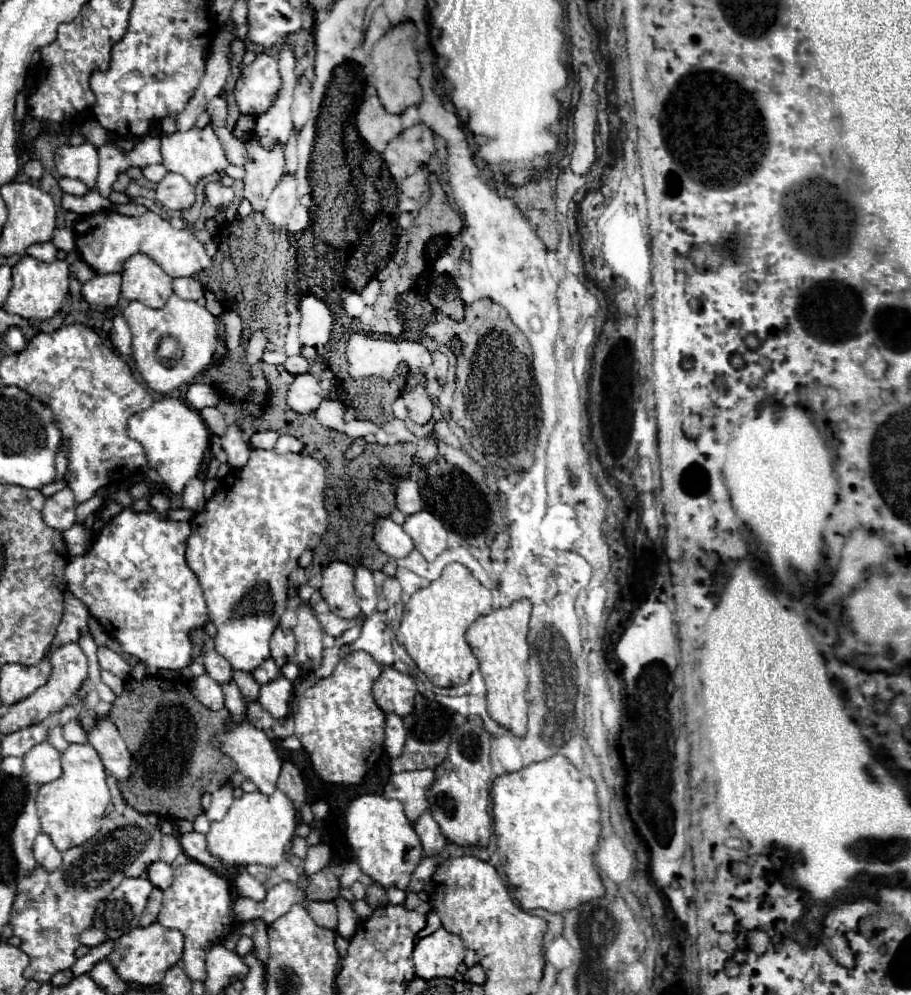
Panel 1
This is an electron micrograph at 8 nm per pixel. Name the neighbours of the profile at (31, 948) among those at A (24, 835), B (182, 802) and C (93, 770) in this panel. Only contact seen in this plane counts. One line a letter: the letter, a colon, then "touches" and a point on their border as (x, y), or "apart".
A: touches (28, 872)
B: touches (126, 801)
C: touches (81, 843)

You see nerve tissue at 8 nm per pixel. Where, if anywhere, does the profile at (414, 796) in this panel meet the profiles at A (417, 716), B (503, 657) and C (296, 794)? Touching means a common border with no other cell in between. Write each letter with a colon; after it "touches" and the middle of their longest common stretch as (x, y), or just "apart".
A: touches (413, 769)
B: apart
C: apart

